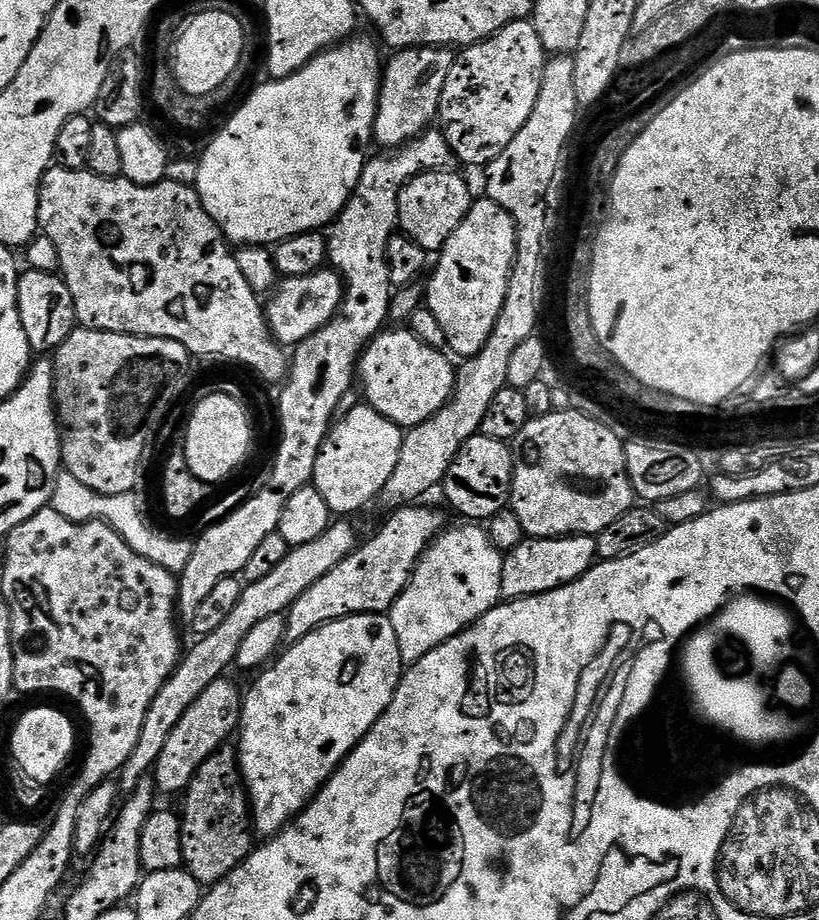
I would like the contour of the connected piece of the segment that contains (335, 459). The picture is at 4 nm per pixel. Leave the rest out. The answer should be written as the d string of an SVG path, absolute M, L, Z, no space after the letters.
M361 402L356 409L350 410L346 418L333 423L328 429L324 445L320 447L318 462L314 462L312 475L312 484L318 490L318 494L326 498L326 506L330 506L333 514L356 512L379 497L382 486L386 486L386 482L390 482L390 474L394 474L394 466L398 466L398 454L402 450L403 441L404 432L400 425L390 422L390 418L378 414L378 410L369 408L364 402Z

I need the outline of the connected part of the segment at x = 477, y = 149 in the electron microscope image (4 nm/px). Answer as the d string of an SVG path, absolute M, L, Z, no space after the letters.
M526 19L510 22L489 40L470 44L459 55L446 74L446 86L442 86L438 128L457 161L487 166L526 126L526 118L538 102L546 53L538 30Z

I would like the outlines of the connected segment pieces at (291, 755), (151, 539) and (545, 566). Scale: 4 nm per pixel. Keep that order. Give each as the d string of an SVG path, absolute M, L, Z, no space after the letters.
M350 614L341 620L335 620L329 624L323 624L314 629L306 638L302 638L287 650L279 653L278 659L271 666L265 667L259 673L260 676L252 684L252 689L245 691L242 696L242 707L240 710L240 726L238 729L238 759L240 761L240 772L244 776L244 784L248 790L250 801L250 815L254 821L254 828L264 838L271 838L281 832L291 820L296 819L318 795L320 789L327 784L328 779L335 774L344 763L344 759L356 749L364 740L364 735L376 725L378 718L390 706L394 694L400 685L400 678L406 671L404 660L400 657L398 650L398 638L394 638L394 626L388 621L384 614Z
M61 471L60 477L54 482L54 494L50 507L58 510L58 514L62 514L62 518L70 518L70 522L81 524L91 520L103 520L135 552L142 554L142 558L150 558L150 562L178 574L186 566L186 562L190 562L193 541L191 539L171 540L166 533L152 528L151 522L144 517L144 508L140 505L138 497L136 492L98 494L94 490L90 490L90 486L82 486L82 482L78 482L78 478L74 478L74 474Z
M555 536L545 540L526 538L514 551L505 555L500 595L505 601L510 601L546 594L564 584L574 583L597 560L594 536Z

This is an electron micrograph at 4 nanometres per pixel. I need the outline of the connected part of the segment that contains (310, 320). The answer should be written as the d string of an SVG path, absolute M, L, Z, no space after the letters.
M331 266L319 268L314 274L289 276L277 283L266 304L268 328L272 337L285 346L300 344L310 334L322 330L338 314L344 301L344 279Z

